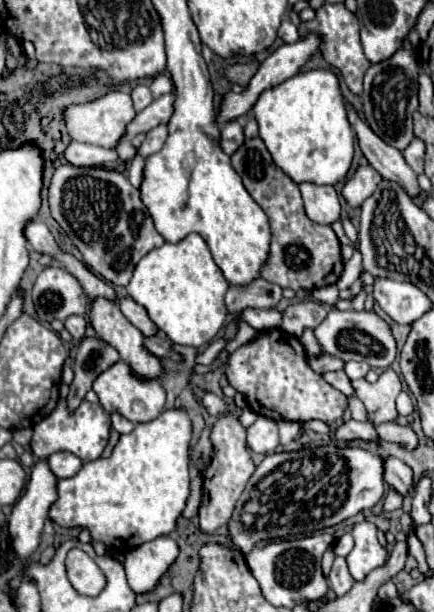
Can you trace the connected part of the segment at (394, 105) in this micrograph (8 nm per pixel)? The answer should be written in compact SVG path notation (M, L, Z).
M402 46L394 56L372 64L364 76L362 92L362 112L366 124L380 136L386 144L396 150L406 150L412 142L412 114L418 108L418 64L410 46Z

